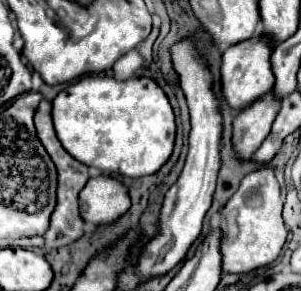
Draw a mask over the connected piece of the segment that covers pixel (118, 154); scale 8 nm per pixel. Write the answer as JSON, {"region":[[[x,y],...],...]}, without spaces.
{"region":[[[106,75],[82,77],[52,101],[54,129],[64,149],[80,163],[122,177],[154,175],[170,157],[176,137],[168,97],[154,79],[118,81]]]}

